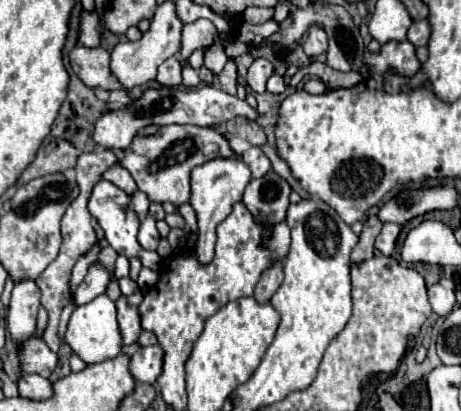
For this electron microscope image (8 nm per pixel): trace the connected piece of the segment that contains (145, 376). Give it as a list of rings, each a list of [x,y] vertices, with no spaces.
[[[141,347],[129,359],[129,371],[135,379],[143,383],[155,383],[163,365],[161,347]]]

